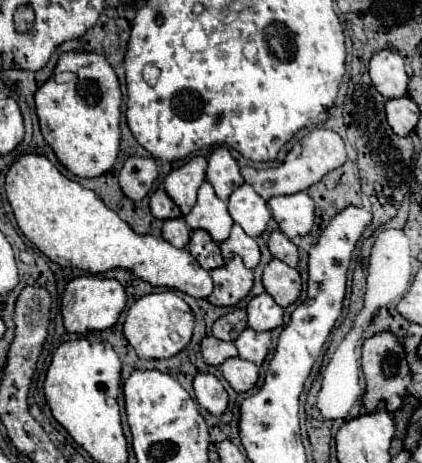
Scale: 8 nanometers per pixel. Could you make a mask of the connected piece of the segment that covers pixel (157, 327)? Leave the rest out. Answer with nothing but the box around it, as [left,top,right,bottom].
[123,291,193,359]

